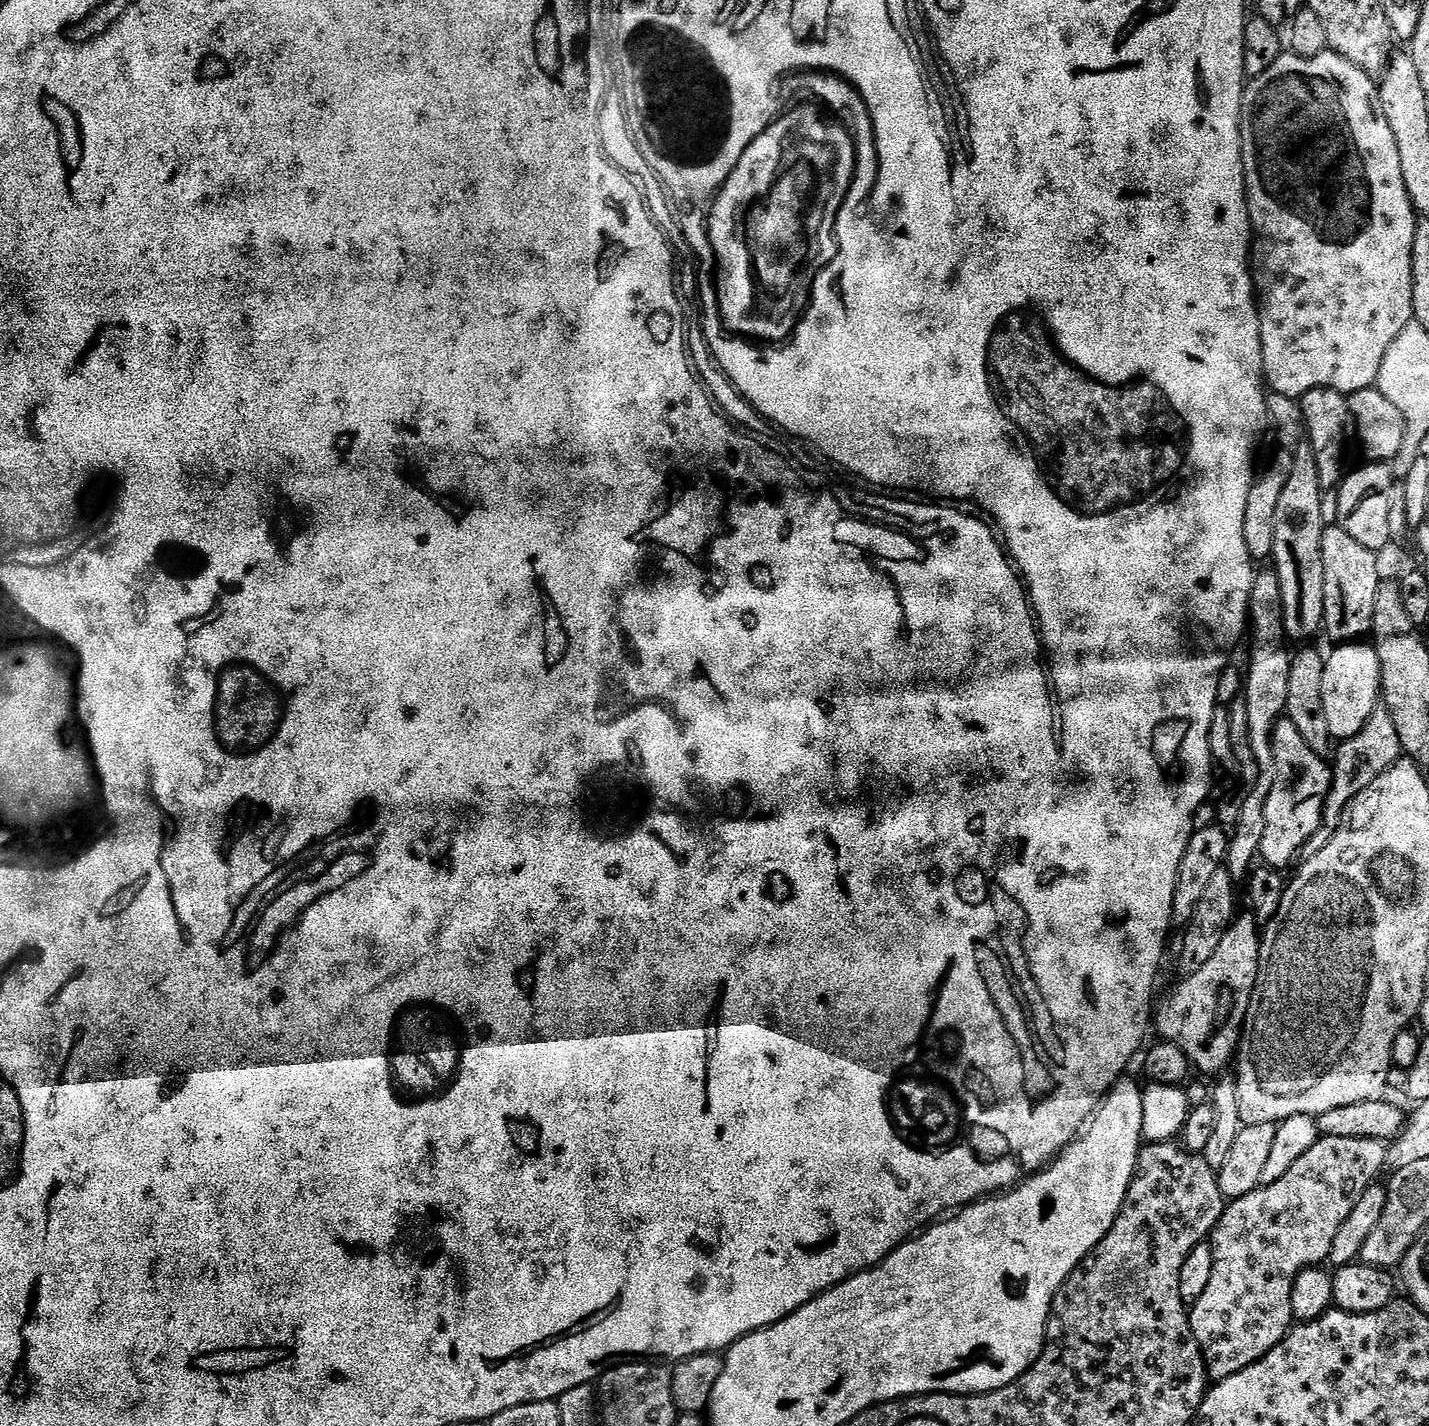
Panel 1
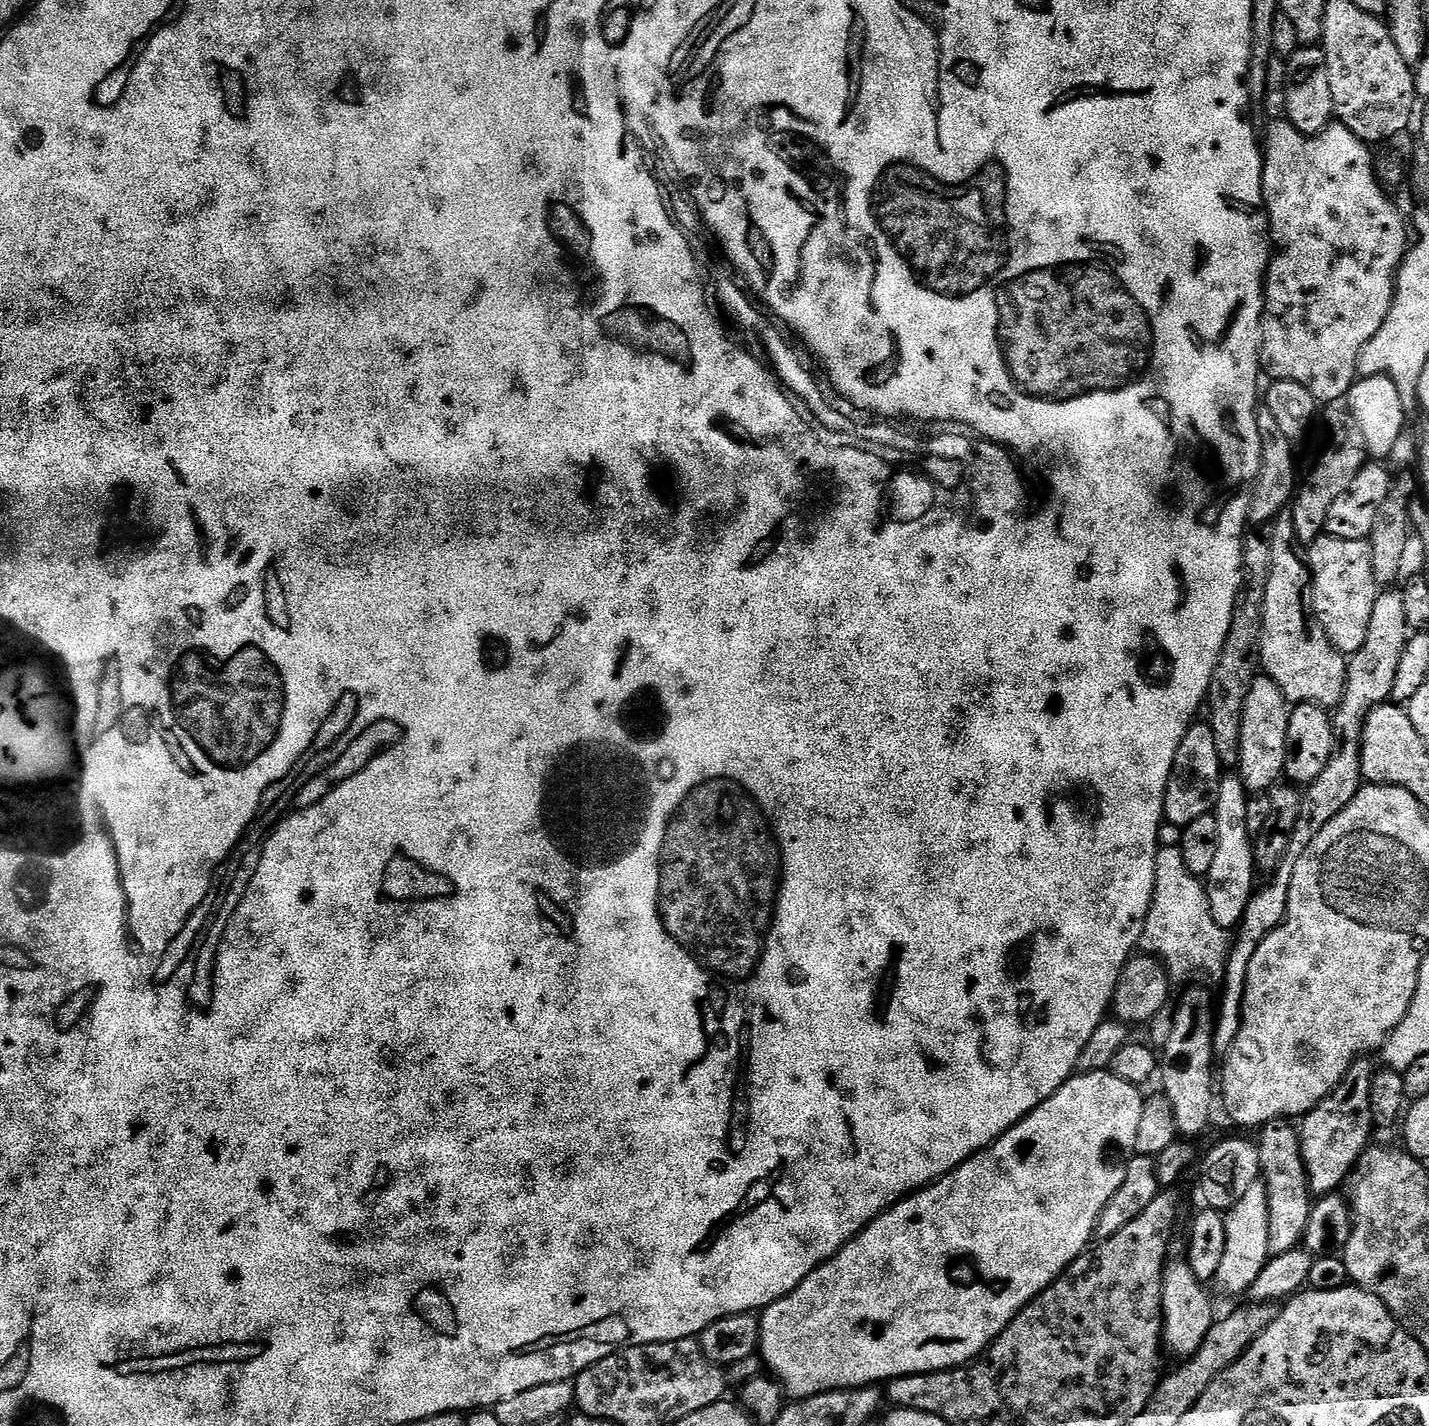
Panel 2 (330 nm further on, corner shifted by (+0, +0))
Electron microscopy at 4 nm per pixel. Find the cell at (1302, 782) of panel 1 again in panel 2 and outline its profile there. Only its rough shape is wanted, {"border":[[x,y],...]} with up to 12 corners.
{"border":[[1257,675],[1242,710],[1238,775],[1249,793],[1281,783],[1289,702]]}

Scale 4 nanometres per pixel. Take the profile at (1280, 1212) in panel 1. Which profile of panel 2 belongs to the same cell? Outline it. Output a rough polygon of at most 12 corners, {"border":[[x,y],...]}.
{"border":[[1371,1059],[1299,1125],[1313,1197],[1352,1175],[1374,1133]]}

